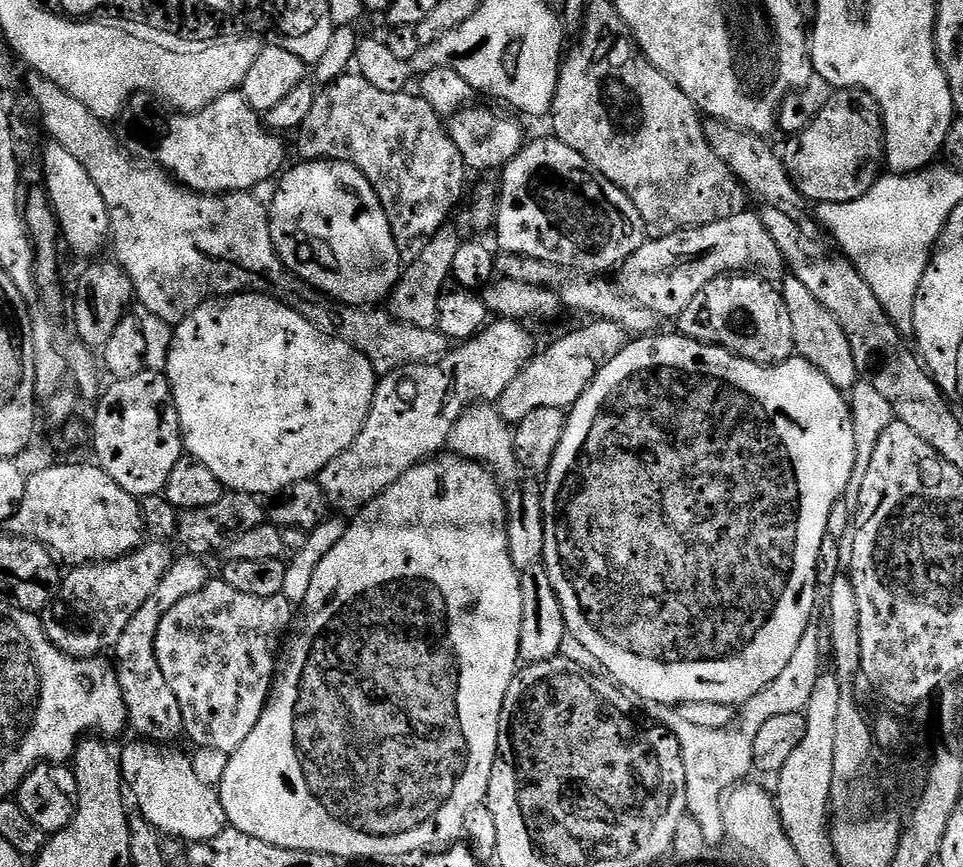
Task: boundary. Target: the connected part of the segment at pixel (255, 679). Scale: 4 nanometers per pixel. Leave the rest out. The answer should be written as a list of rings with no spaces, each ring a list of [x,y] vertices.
[[[222,578],[209,579],[208,583],[203,584],[198,591],[186,594],[184,598],[174,602],[174,606],[170,606],[170,610],[166,610],[163,618],[158,622],[156,636],[153,638],[153,649],[156,652],[156,662],[162,672],[162,678],[166,680],[166,686],[174,694],[178,710],[181,711],[181,720],[184,723],[183,735],[185,737],[189,736],[200,748],[209,748],[212,752],[231,754],[250,736],[250,730],[258,724],[258,718],[263,714],[264,706],[268,702],[274,683],[274,673],[278,668],[278,649],[281,647],[293,620],[293,605],[284,595],[254,598],[254,594],[242,594],[238,590],[234,590],[234,586],[226,586],[226,582]]]

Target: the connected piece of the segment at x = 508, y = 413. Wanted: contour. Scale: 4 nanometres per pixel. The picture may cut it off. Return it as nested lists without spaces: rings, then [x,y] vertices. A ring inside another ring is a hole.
[[[593,319],[593,324],[585,328],[576,328],[556,340],[548,349],[537,351],[530,363],[506,386],[506,390],[498,397],[500,417],[509,426],[520,423],[526,414],[543,408],[571,409],[578,402],[580,395],[588,389],[598,370],[610,358],[622,351],[626,343],[626,332],[613,320]]]

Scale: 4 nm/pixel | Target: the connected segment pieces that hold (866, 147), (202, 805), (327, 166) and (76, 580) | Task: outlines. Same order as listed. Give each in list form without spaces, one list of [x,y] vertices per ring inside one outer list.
[[[833,95],[831,106],[816,112],[812,121],[795,133],[792,149],[782,156],[788,179],[803,194],[805,201],[812,203],[813,200],[816,206],[848,202],[861,196],[866,187],[864,175],[868,172],[868,155],[872,152],[872,139],[875,136],[877,139],[878,128],[848,96],[851,95]]]
[[[133,740],[119,753],[121,781],[130,788],[140,810],[141,819],[147,821],[165,837],[172,836],[183,843],[207,843],[210,838],[224,832],[228,823],[217,791],[202,782],[191,762],[184,756],[166,750],[163,745]]]
[[[306,160],[296,162],[296,165],[288,173],[286,172],[279,177],[279,180],[281,179],[280,185],[277,186],[276,193],[272,196],[272,205],[269,208],[267,205],[266,208],[266,235],[270,241],[270,247],[275,259],[279,263],[281,260],[298,279],[305,280],[310,287],[317,288],[320,294],[328,297],[332,293],[332,264],[362,264],[368,256],[398,256],[398,249],[392,242],[392,231],[388,229],[388,221],[378,211],[377,205],[370,195],[368,181],[365,180],[364,175],[353,164],[343,164],[341,160]]]
[[[141,543],[132,552],[113,560],[101,560],[99,563],[86,563],[67,569],[68,577],[64,580],[64,589],[60,596],[70,598],[84,618],[84,630],[74,630],[72,642],[65,653],[76,659],[91,659],[104,654],[108,649],[115,649],[118,638],[125,632],[130,620],[152,596],[157,585],[168,573],[174,553],[167,548],[167,543]]]

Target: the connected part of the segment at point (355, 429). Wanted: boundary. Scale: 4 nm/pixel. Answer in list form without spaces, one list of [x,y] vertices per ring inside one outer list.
[[[237,292],[235,296],[205,300],[175,325],[164,368],[168,388],[172,391],[172,404],[178,414],[185,453],[206,466],[206,470],[210,470],[210,474],[214,474],[214,478],[218,478],[218,482],[224,485],[228,492],[245,492],[247,496],[257,498],[273,496],[275,492],[294,482],[319,477],[320,471],[334,458],[338,458],[338,454],[345,452],[354,442],[354,438],[358,438],[370,414],[378,383],[378,374],[363,354],[346,342],[319,332],[295,307],[287,308],[286,305],[271,300],[272,298],[271,295],[258,292]]]

